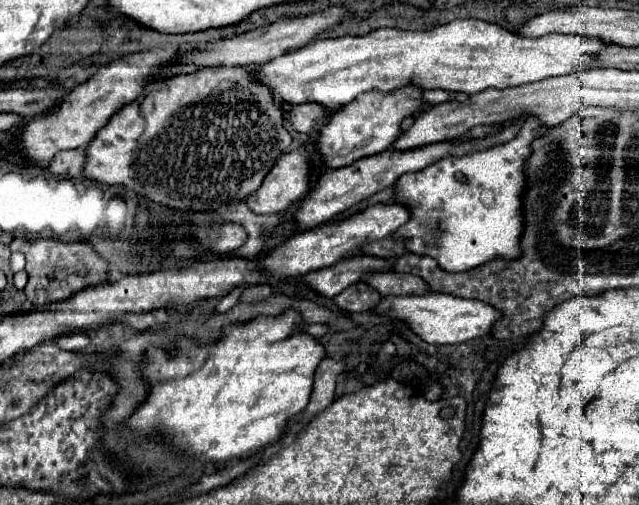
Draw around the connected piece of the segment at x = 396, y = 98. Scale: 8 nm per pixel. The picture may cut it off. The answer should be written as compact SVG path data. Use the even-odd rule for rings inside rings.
M409 84L405 88L397 88L389 94L381 94L381 92L359 94L353 102L339 108L333 114L333 118L329 118L329 122L319 130L319 136L315 140L315 148L323 156L323 164L327 168L341 168L341 166L347 166L365 156L373 156L373 154L387 150L401 132L401 128L399 128L401 120L405 116L419 114L419 110L423 106L421 94L423 94L423 90L419 86Z

